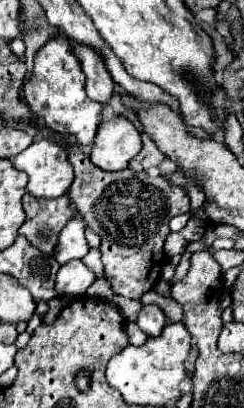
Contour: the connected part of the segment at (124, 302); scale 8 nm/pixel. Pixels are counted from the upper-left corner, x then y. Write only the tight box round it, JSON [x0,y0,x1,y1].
[111,294,143,323]

